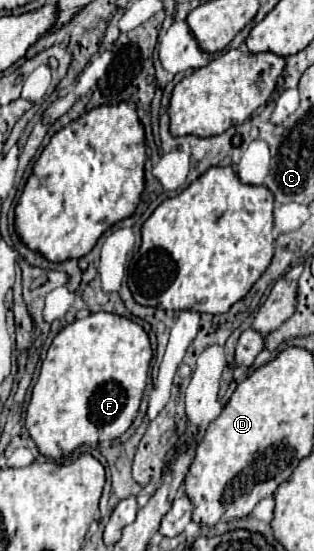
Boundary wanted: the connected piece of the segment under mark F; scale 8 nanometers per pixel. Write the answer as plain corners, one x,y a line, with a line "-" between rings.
101,311
67,325
55,337
47,351
39,379
33,387
31,403
27,407
25,427
35,441
39,453
51,459
63,459
71,457
83,445
95,447
101,441
113,441
121,437
137,417
139,403
147,385
151,357
153,351
147,333
137,323
125,317

